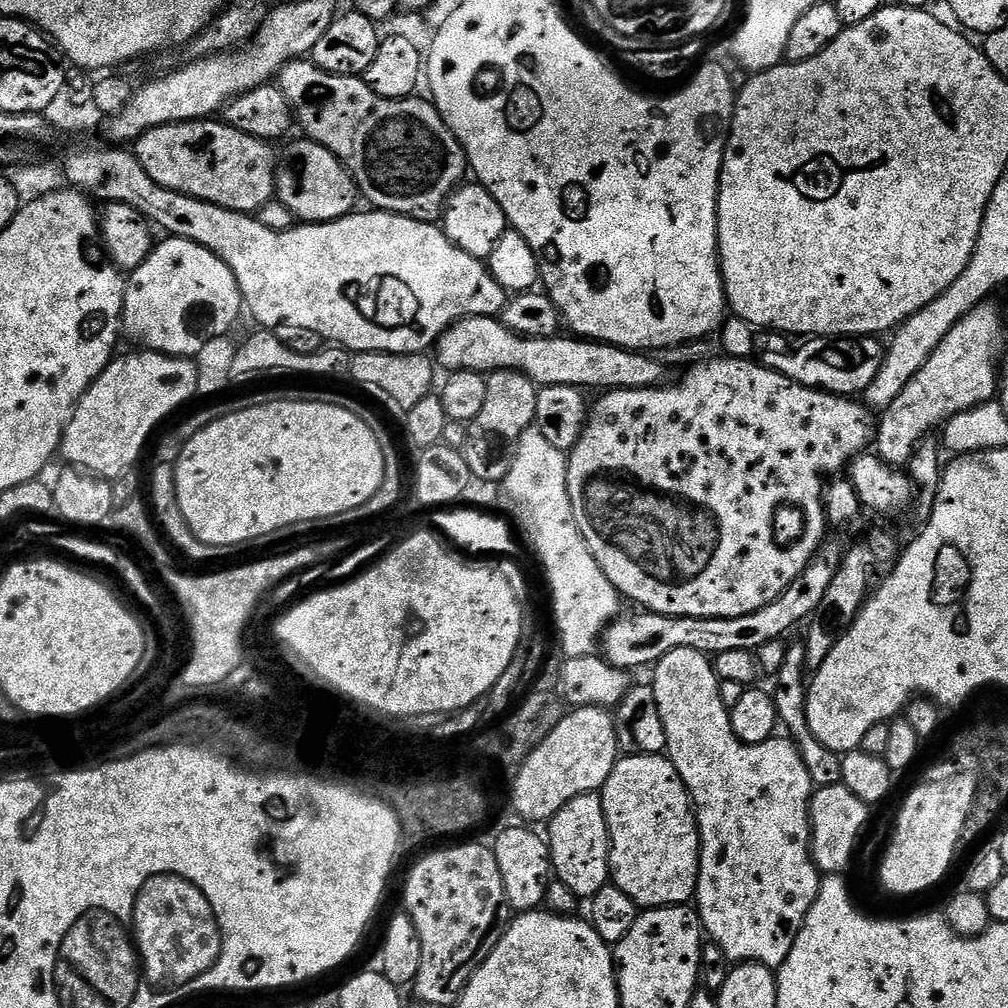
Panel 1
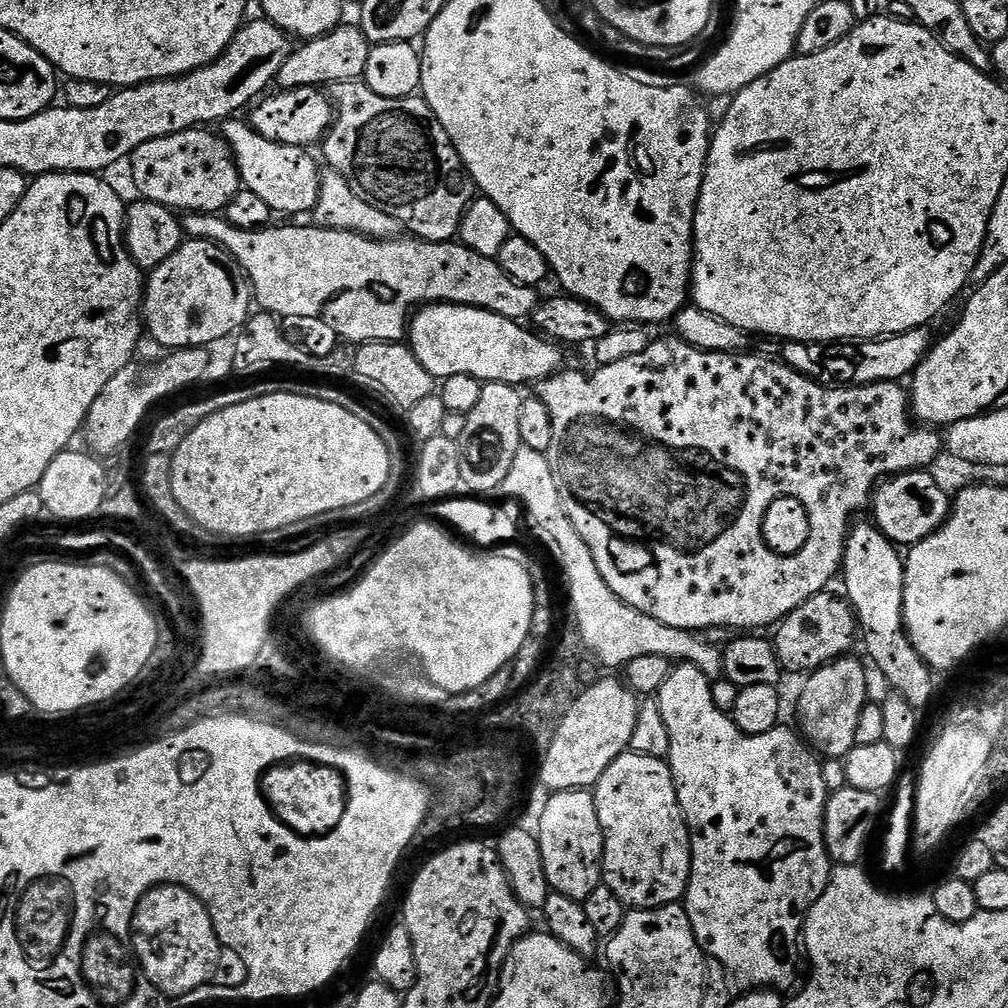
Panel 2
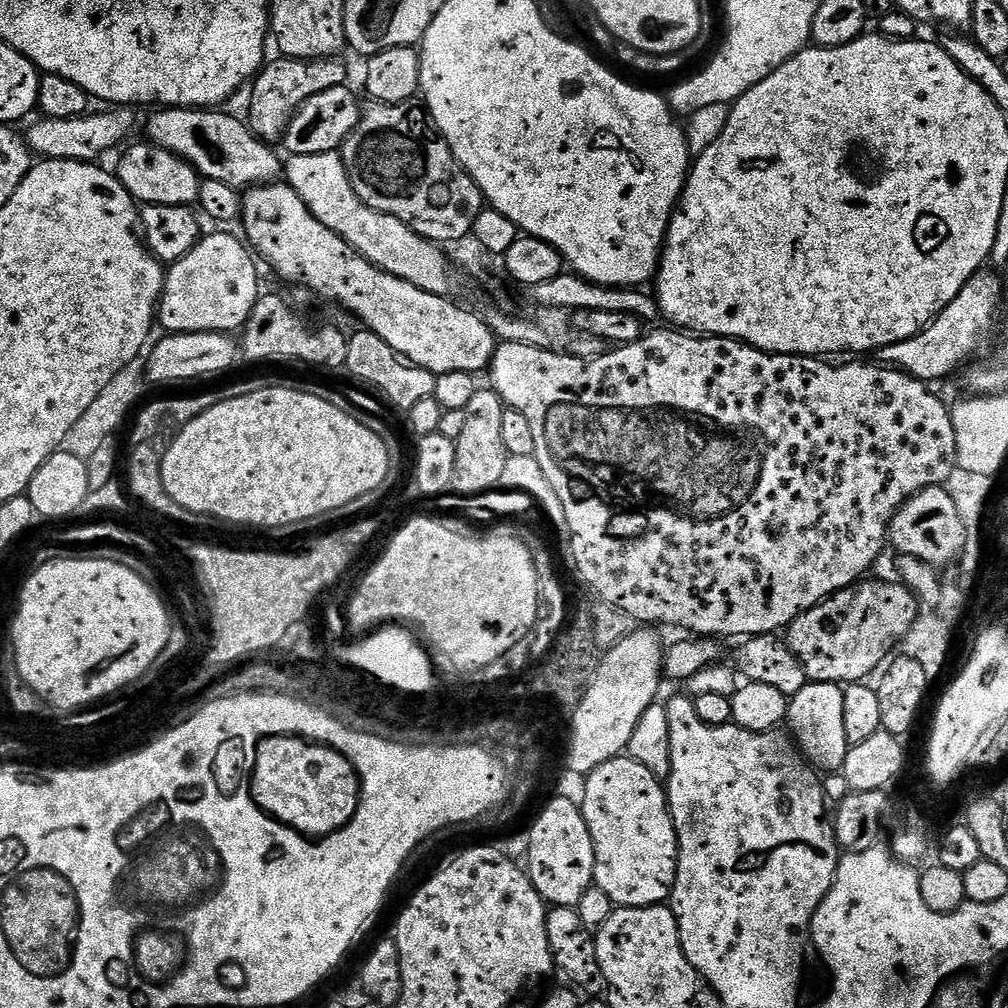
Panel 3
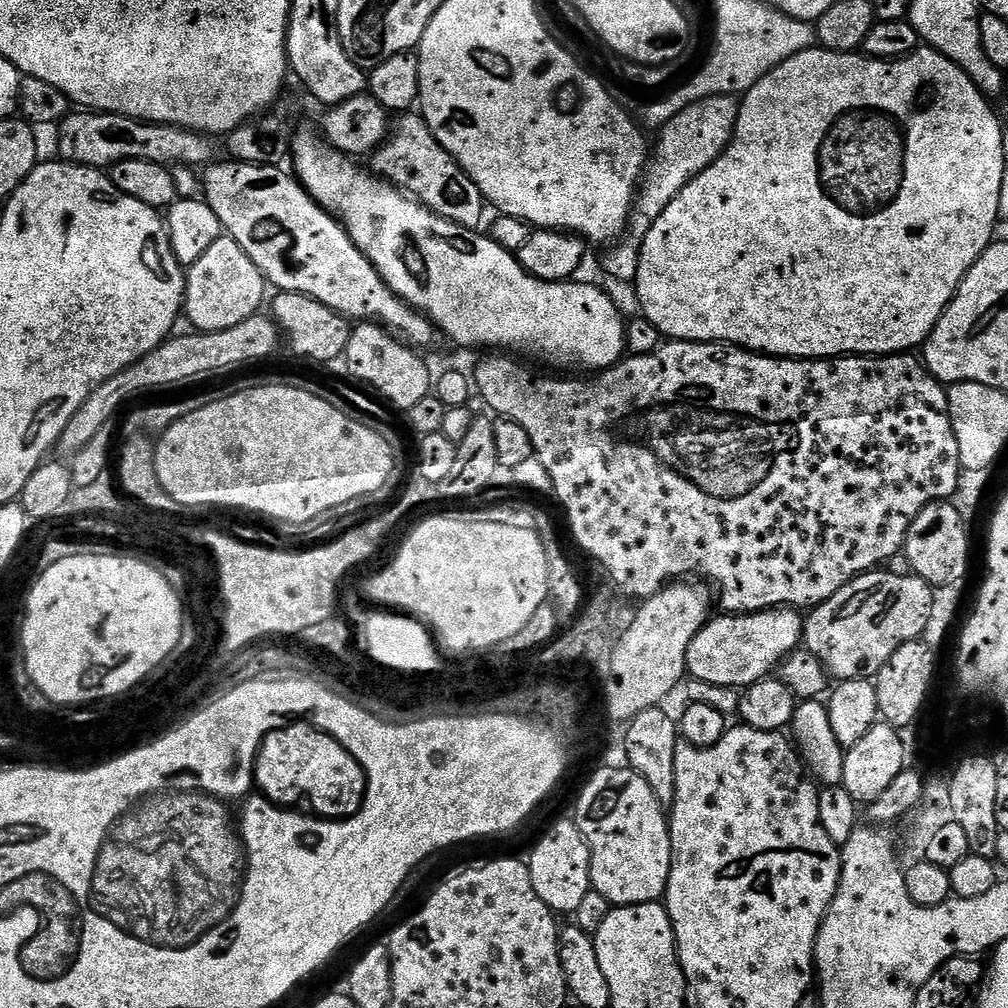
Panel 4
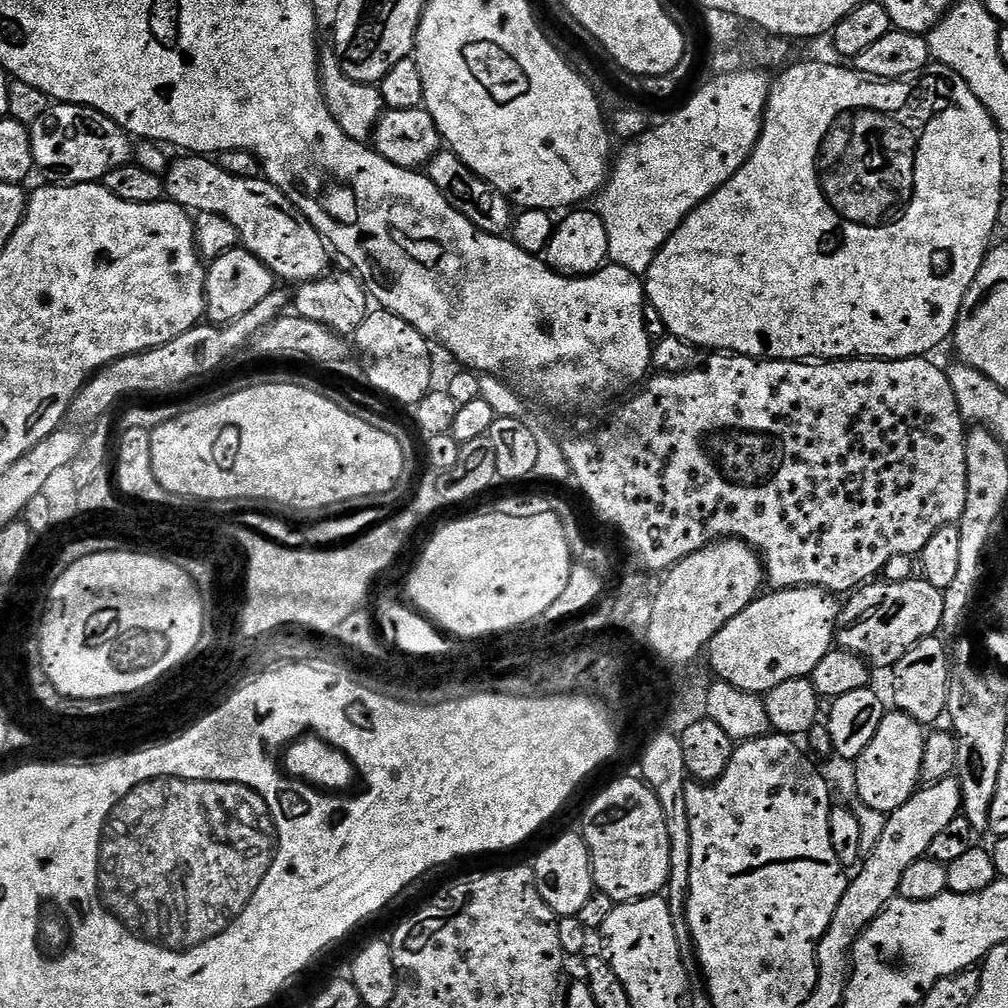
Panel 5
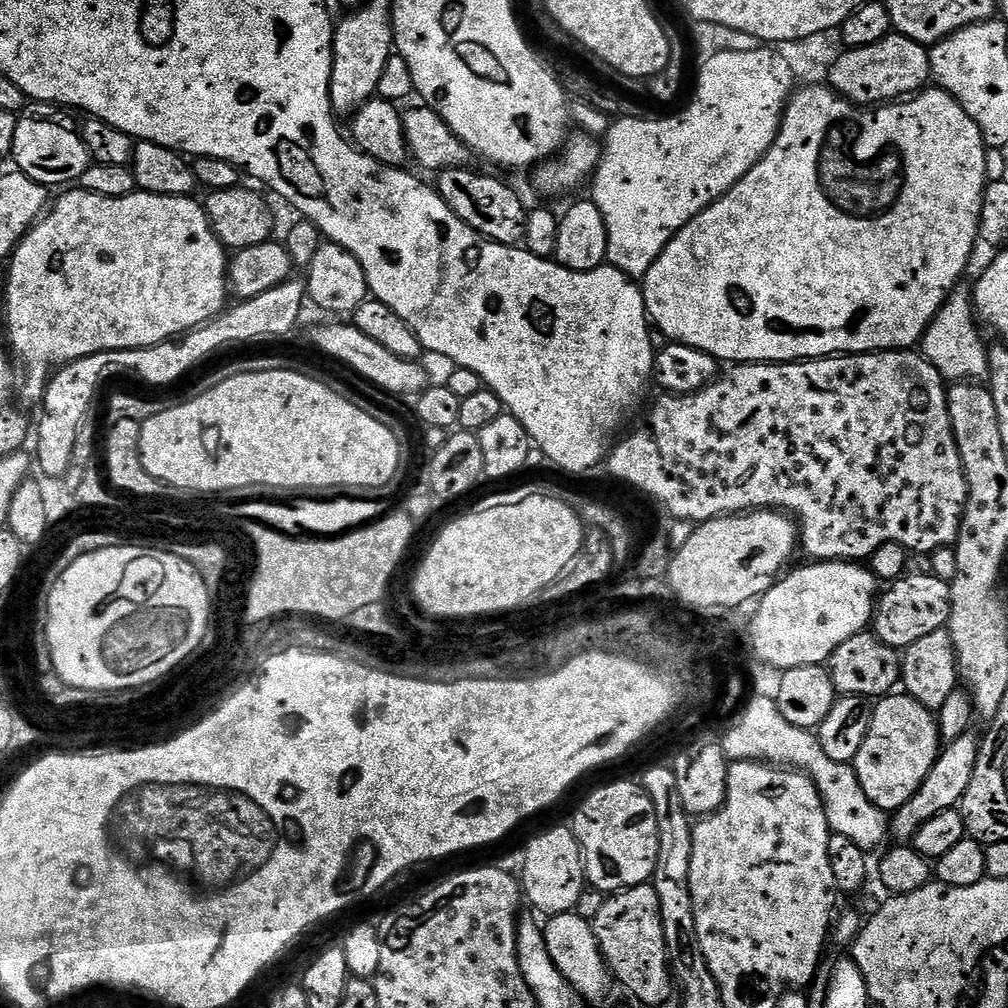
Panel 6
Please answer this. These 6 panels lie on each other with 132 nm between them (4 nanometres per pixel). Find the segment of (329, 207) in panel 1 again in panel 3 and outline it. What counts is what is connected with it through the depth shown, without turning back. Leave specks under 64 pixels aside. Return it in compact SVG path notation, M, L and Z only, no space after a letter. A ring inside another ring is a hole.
M161 107L148 120L147 139L157 144L162 150L180 156L192 165L204 180L226 182L237 190L255 188L257 184L271 184L279 181L282 176L282 160L275 156L273 149L264 141L259 140L243 119L231 116L224 110L209 110L207 108L165 108Z

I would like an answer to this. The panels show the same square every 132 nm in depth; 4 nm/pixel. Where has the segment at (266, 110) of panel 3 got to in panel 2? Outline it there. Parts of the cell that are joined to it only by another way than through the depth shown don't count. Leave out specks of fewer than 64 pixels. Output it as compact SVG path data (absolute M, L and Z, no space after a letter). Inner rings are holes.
M341 23L340 27L330 30L325 36L303 41L299 46L293 47L286 62L282 62L282 70L278 70L275 83L281 89L287 90L331 86L339 80L361 79L366 70L370 41L366 39L359 26L348 23Z

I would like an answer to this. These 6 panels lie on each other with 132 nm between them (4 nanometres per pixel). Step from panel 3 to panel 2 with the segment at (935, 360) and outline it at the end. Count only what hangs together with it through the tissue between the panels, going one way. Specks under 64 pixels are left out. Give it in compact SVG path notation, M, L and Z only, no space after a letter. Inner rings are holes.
M927 327L915 328L897 336L885 336L878 340L842 340L835 344L814 344L810 352L816 355L820 367L821 381L832 386L855 386L858 384L882 384L900 382L911 377L917 366L923 362L928 349L934 343L934 336Z

